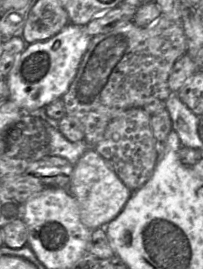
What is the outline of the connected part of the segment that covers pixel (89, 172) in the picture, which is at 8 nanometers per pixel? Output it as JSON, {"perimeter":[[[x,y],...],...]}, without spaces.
{"perimeter":[[[89,148],[74,165],[68,191],[78,202],[82,223],[90,230],[106,226],[124,208],[131,191],[94,148]]]}

